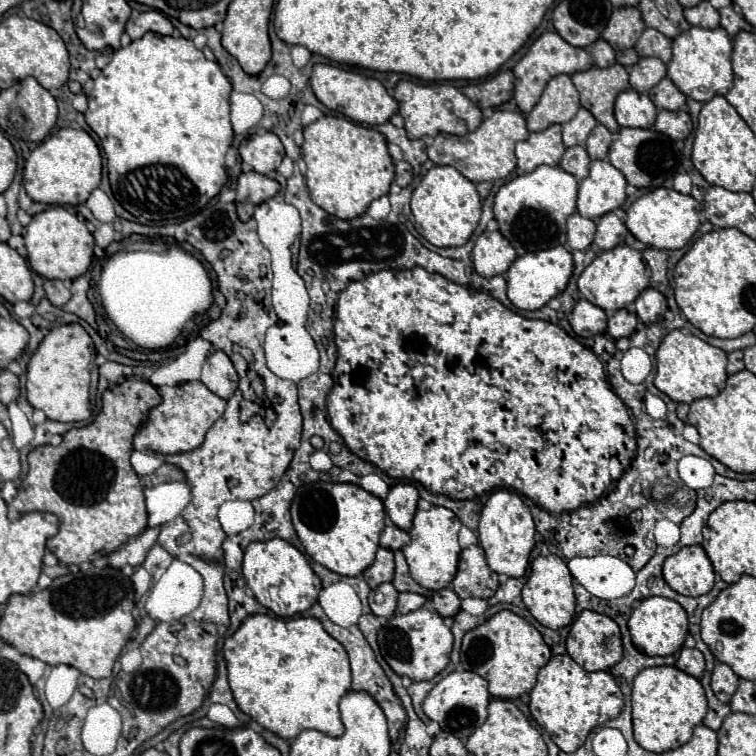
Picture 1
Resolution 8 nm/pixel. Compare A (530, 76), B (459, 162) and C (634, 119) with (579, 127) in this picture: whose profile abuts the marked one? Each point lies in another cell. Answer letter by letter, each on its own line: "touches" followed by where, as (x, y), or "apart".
A: apart
B: apart
C: apart

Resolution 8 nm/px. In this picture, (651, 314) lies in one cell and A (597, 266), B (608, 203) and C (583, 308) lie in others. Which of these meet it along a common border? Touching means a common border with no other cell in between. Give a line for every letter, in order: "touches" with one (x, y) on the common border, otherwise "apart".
A: touches (638, 295)
B: apart
C: apart

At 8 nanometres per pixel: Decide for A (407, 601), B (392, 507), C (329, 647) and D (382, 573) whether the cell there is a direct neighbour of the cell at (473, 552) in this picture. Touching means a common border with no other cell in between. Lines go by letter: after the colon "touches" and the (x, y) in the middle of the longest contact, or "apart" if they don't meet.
A: apart
B: apart
C: apart
D: apart

